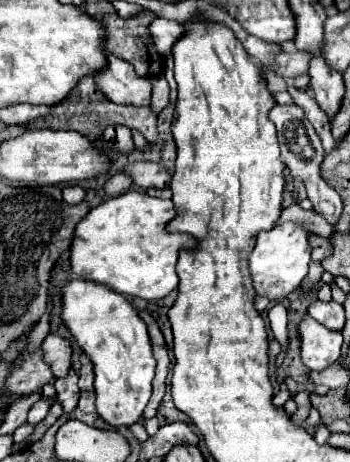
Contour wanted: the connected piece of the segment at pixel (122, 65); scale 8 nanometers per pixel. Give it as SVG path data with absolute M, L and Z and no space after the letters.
M107 55L107 65L95 73L95 83L99 89L115 103L121 105L149 105L151 99L151 81L135 75L133 65L125 59Z

